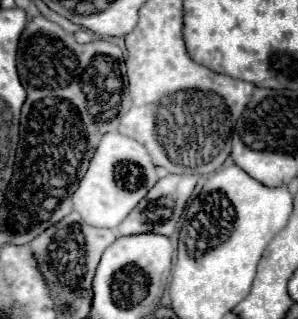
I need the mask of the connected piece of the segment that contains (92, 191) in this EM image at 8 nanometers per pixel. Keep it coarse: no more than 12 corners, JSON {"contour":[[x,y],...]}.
{"contour":[[106,133],[72,209],[114,229],[156,181],[144,145]]}

